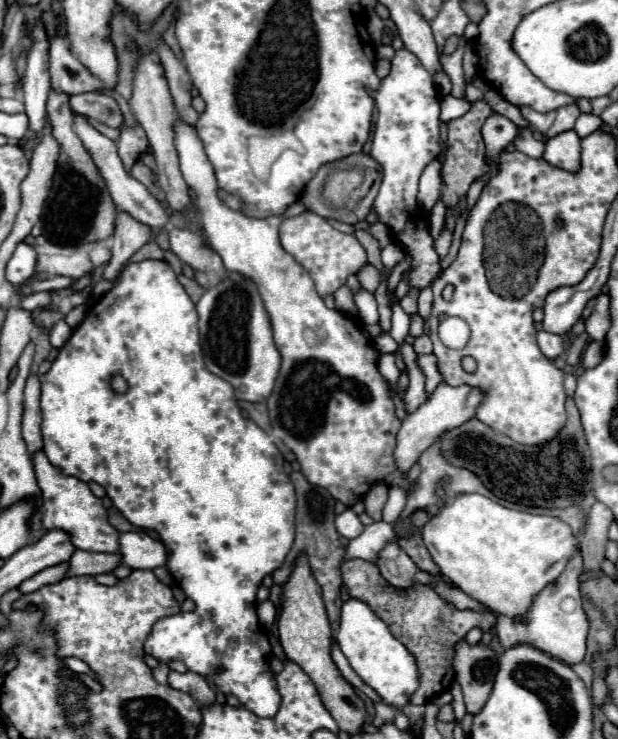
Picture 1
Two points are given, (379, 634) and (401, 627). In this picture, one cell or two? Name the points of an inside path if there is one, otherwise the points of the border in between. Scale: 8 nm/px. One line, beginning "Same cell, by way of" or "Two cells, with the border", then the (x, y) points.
Two cells, with the border (351, 598), (364, 601), (386, 623), (392, 635), (402, 645), (405, 645), (406, 649), (409, 649), (409, 652), (415, 657), (419, 679)

